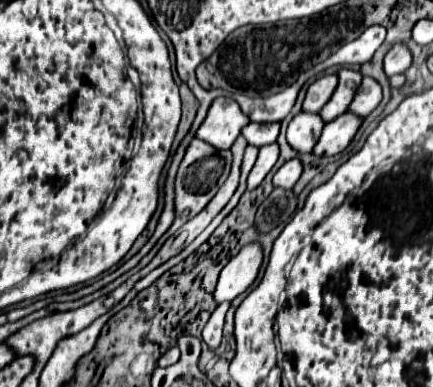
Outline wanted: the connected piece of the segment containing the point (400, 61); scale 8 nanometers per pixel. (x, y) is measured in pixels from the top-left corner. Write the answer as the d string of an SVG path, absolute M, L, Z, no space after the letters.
M396 44L384 58L384 72L386 76L394 76L394 74L402 74L408 70L408 66L412 64L412 56L410 50L404 44Z

